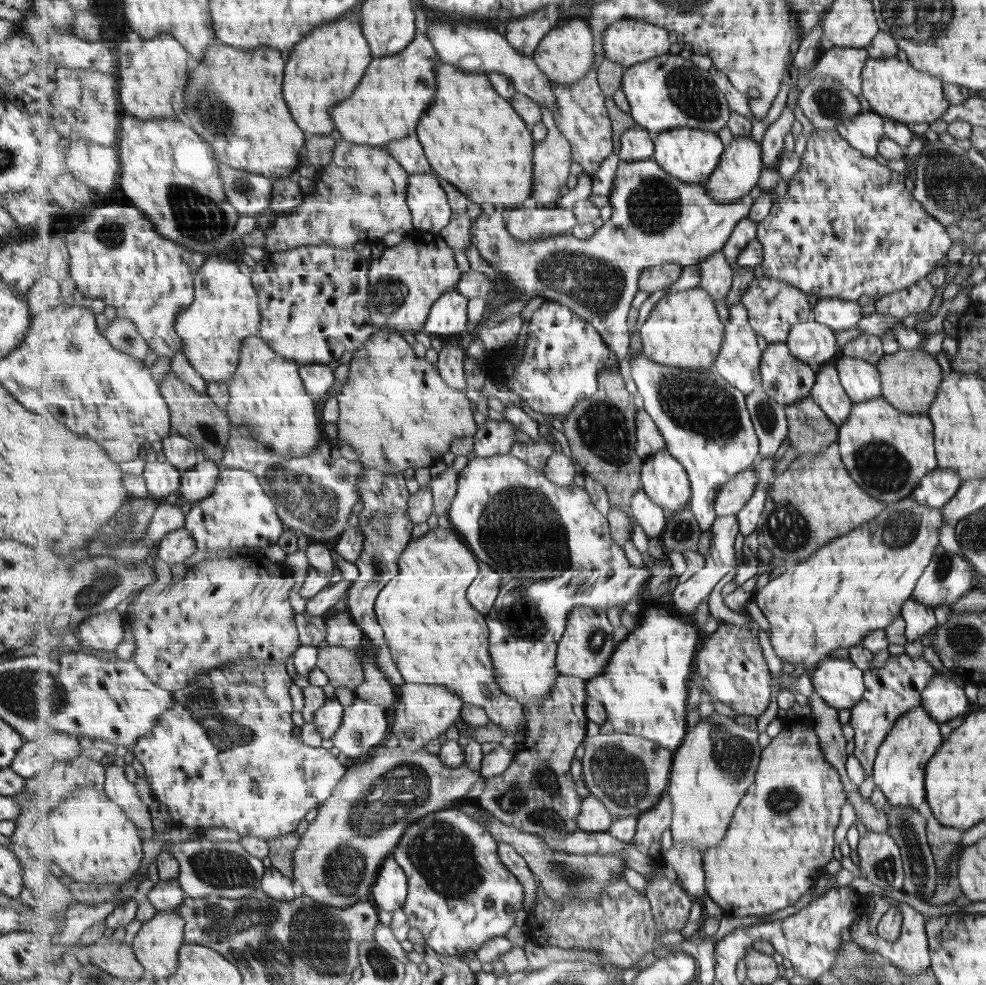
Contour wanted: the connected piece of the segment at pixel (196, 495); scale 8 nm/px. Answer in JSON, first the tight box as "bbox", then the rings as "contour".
{"bbox":[180,457,222,506],"contour":[[[202,457],[193,470],[182,473],[180,493],[186,500],[191,502],[192,506],[211,496],[213,489],[219,482],[222,469],[215,460],[207,460]]]}

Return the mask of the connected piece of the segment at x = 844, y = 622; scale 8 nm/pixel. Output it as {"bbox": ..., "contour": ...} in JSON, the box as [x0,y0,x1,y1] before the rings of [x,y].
{"bbox":[755,496,943,672],"contour":[[[909,496],[886,503],[883,512],[863,523],[863,528],[833,540],[827,548],[819,548],[807,562],[788,565],[789,570],[786,568],[781,576],[755,591],[755,602],[770,624],[769,639],[777,657],[811,672],[830,658],[831,652],[839,648],[851,649],[863,642],[867,635],[884,630],[901,615],[903,603],[910,598],[919,575],[931,562],[931,555],[939,546],[938,528],[943,521],[941,508],[919,506]]]}

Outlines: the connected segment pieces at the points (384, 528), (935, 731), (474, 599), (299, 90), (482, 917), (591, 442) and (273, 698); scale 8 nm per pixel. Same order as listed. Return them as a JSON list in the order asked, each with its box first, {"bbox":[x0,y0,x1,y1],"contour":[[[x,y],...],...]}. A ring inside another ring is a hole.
[{"bbox":[347,469,415,687],"contour":[[[366,469],[361,474],[359,487],[363,508],[358,515],[358,524],[365,531],[365,548],[356,562],[359,576],[348,592],[347,610],[354,618],[354,622],[367,634],[368,643],[374,649],[375,664],[384,672],[391,684],[399,687],[407,682],[391,655],[390,642],[385,639],[385,630],[378,620],[376,603],[379,594],[399,574],[401,555],[412,540],[411,532],[415,523],[409,516],[409,499],[412,494],[402,473],[389,474],[377,469]]]},{"bbox":[874,706,941,811],"contour":[[[921,706],[905,712],[903,720],[895,724],[895,732],[883,740],[879,747],[876,763],[874,764],[874,782],[880,788],[885,802],[895,808],[913,808],[924,811],[925,785],[923,785],[923,768],[930,756],[935,754],[941,744],[941,728],[938,722],[929,716]]]},{"bbox":[469,560,504,614],"contour":[[[478,560],[479,578],[469,588],[469,600],[471,604],[475,604],[475,608],[479,608],[479,612],[490,614],[502,592],[504,578],[498,570],[493,570],[489,564]]]},{"bbox":[283,16,375,137],"contour":[[[351,16],[325,24],[303,44],[297,44],[285,58],[283,100],[289,105],[297,126],[309,136],[337,137],[338,128],[332,118],[332,109],[342,101],[351,99],[353,90],[359,86],[375,59],[361,26],[353,24]]]},{"bbox":[394,807,526,955],"contour":[[[459,807],[454,811],[431,813],[405,831],[394,850],[395,859],[408,876],[410,890],[404,910],[412,927],[423,932],[426,945],[439,954],[463,955],[467,950],[479,950],[483,942],[501,936],[515,924],[515,912],[525,909],[526,891],[514,872],[502,862],[498,840],[487,827],[465,814]]]},{"bbox":[562,368,644,513],"contour":[[[619,368],[603,371],[598,391],[591,398],[582,400],[563,422],[562,439],[569,444],[572,458],[585,468],[586,474],[605,487],[610,506],[627,513],[635,492],[643,486],[641,468],[644,459],[637,452],[639,408],[635,404],[635,395],[625,386]]]},{"bbox":[133,658,348,840],"contour":[[[245,658],[211,669],[174,693],[173,707],[166,710],[151,733],[139,738],[133,754],[145,769],[152,795],[169,806],[169,815],[178,826],[198,831],[216,826],[268,840],[295,832],[299,820],[305,820],[311,810],[333,795],[348,767],[329,749],[307,746],[293,734],[293,700],[289,694],[293,679],[286,662]]]}]

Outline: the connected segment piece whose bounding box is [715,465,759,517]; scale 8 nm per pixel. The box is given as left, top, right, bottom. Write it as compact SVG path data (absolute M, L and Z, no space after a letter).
M755 465L729 480L719 491L715 500L717 516L739 514L747 502L753 498L757 484L759 484L759 475L755 471Z

